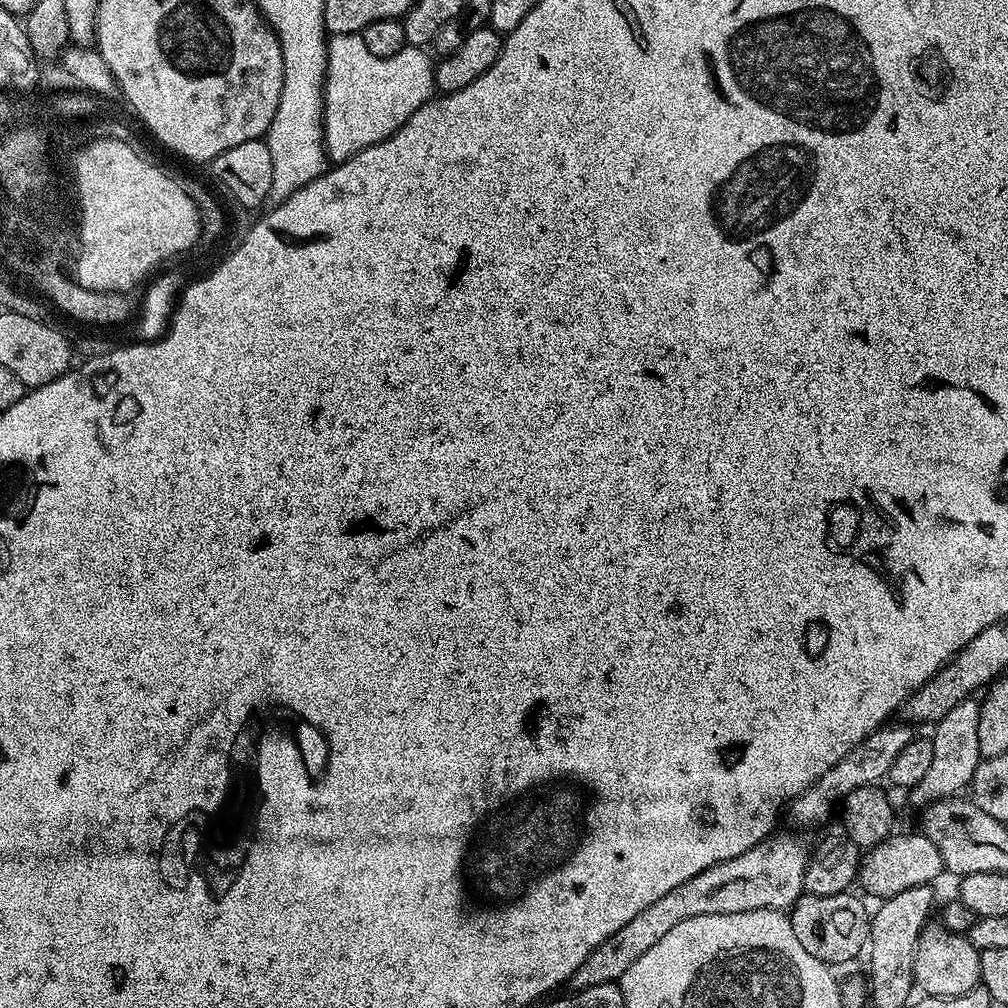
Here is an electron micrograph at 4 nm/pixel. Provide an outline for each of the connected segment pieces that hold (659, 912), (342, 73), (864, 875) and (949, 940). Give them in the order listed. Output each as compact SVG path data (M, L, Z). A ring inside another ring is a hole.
M780 836L746 850L746 854L738 854L738 858L730 858L726 862L718 862L690 878L690 882L682 882L670 894L658 898L654 906L646 906L642 914L630 918L618 934L610 934L602 946L598 946L578 966L570 984L573 989L589 988L614 984L620 981L622 974L658 942L668 931L674 930L678 922L686 922L686 918L698 918L710 914L742 914L746 910L781 910L791 909L800 896L804 895L804 875L810 855L809 845L804 845L796 836Z
M352 33L350 35L336 35L328 40L328 58L327 58L327 74L324 83L324 142L325 151L329 155L329 159L335 163L348 160L350 157L356 156L364 149L368 149L372 145L376 145L380 141L394 135L410 117L413 116L424 104L433 97L435 93L435 65L430 60L431 55L419 45L406 44L398 53L391 55L390 58L378 58L376 54L371 54L366 47L366 42L361 33Z
M919 831L909 836L893 834L878 846L867 849L860 861L859 887L864 887L872 896L887 898L894 894L902 894L902 890L910 890L914 886L931 885L940 875L945 875L946 869L942 854L938 854L938 846L930 842Z
M939 922L929 923L920 932L916 947L912 971L915 987L925 996L965 996L981 983L980 954L980 949L969 942L967 935L951 932Z

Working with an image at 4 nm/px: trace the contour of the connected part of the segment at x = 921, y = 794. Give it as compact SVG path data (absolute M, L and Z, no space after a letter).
M969 698L958 702L950 714L935 721L936 733L930 736L934 746L934 759L922 782L910 790L910 796L916 804L931 806L937 800L946 800L950 796L959 796L971 785L974 778L974 770L981 762L981 755L978 748L978 716L981 701L976 698Z

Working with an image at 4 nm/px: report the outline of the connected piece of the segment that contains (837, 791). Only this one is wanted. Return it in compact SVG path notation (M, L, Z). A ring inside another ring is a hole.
M889 723L870 733L861 744L854 746L854 750L850 750L850 754L846 754L846 758L842 758L834 766L830 766L830 770L826 770L826 774L822 774L822 778L818 778L818 782L811 784L802 795L791 801L793 822L796 824L820 824L835 808L837 811L838 805L848 797L850 790L858 790L858 786L880 784L887 777L890 766L894 766L894 758L898 758L898 754L902 754L902 750L906 750L906 746L910 746L910 742L914 738L911 723L895 723Z

